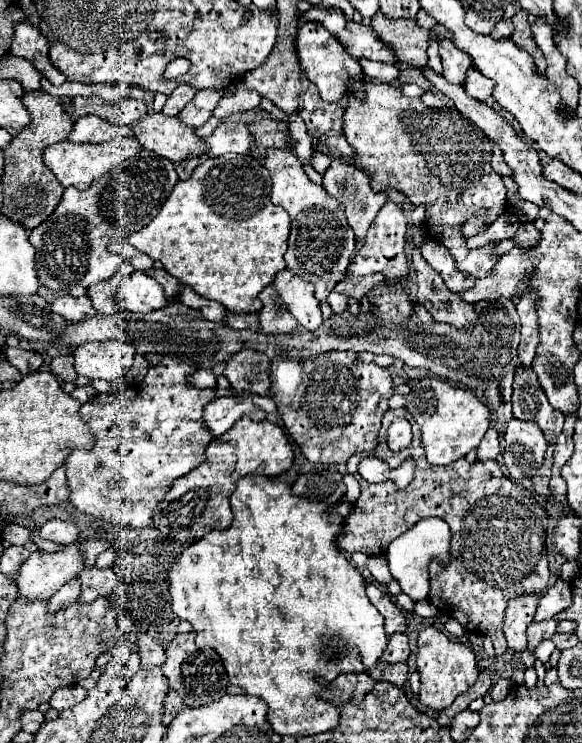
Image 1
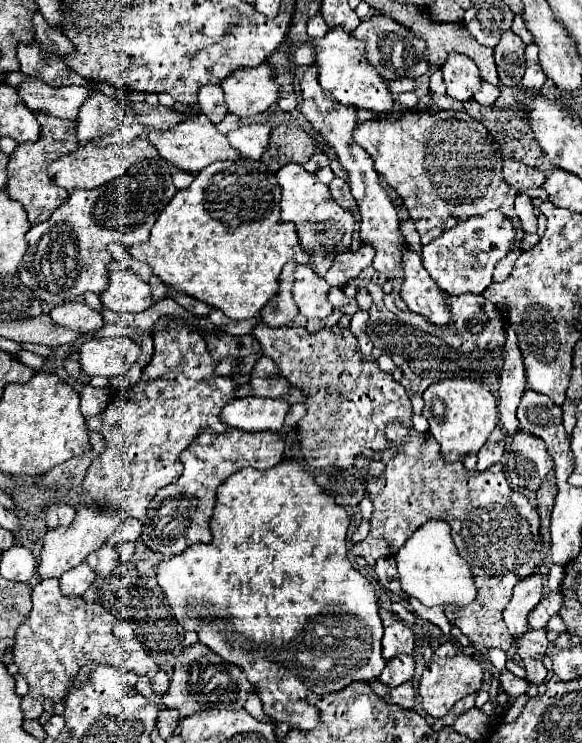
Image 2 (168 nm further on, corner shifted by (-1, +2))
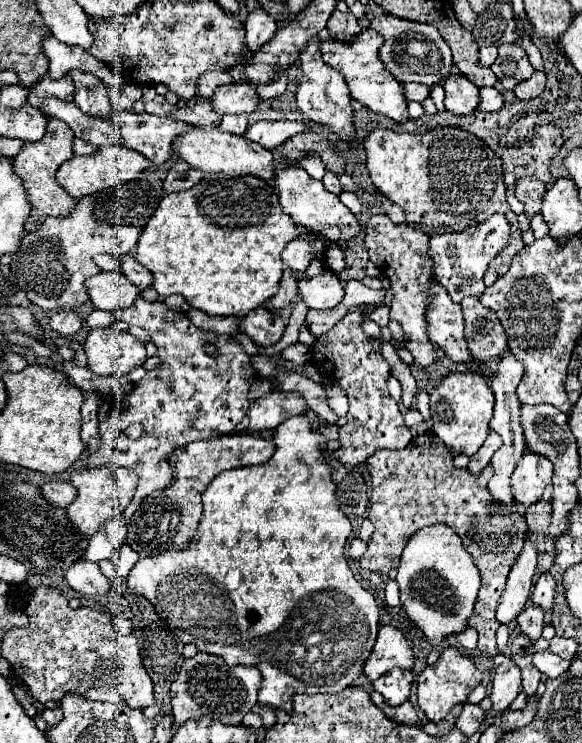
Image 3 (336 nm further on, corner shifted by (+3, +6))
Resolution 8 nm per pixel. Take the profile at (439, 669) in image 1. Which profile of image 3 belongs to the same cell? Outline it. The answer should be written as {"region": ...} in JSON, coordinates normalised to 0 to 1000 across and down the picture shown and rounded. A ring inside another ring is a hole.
{"region":[[[770,871],[770,873],[763,873],[763,879],[749,890],[749,895],[732,898],[722,906],[722,911],[718,911],[718,952],[735,965],[735,970],[753,973],[756,968],[763,968],[770,962],[770,957],[780,949],[801,946],[804,935],[825,922],[825,917],[828,917],[828,906],[818,900],[818,895],[804,884],[797,884],[784,871]]]}

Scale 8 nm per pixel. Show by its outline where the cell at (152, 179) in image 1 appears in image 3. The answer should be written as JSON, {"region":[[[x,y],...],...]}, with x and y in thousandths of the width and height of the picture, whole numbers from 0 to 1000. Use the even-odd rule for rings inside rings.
{"region":[[[244,230],[241,241],[234,244],[141,265],[120,292],[79,292],[65,311],[45,314],[31,338],[21,341],[17,362],[31,376],[31,386],[48,397],[48,402],[82,419],[144,410],[151,405],[144,378],[172,367],[172,359],[162,357],[162,343],[186,341],[196,349],[206,349],[227,338],[251,297],[285,262],[275,238],[275,230]]]}

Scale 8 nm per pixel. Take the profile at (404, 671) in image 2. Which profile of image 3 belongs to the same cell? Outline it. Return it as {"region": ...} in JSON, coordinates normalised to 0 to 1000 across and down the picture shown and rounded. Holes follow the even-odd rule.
{"region":[[[670,903],[643,917],[643,930],[649,930],[663,949],[684,952],[704,941],[704,922],[708,922],[708,903]]]}

